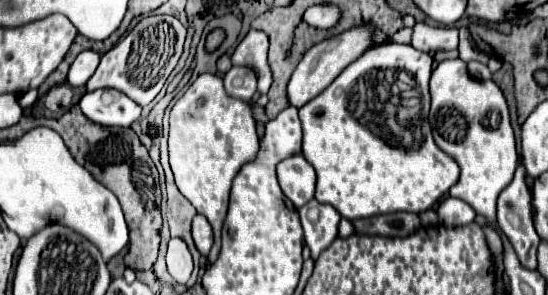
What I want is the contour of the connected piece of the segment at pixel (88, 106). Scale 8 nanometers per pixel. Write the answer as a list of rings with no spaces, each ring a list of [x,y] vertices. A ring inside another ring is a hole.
[[[95,90],[79,100],[83,114],[103,126],[131,126],[141,116],[141,106],[119,90]]]

